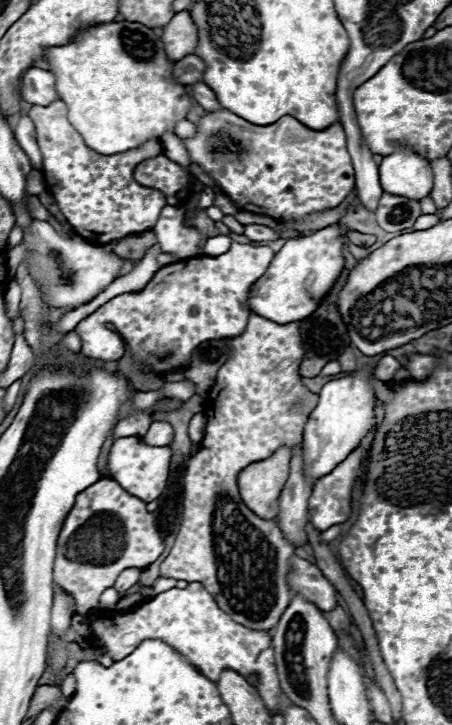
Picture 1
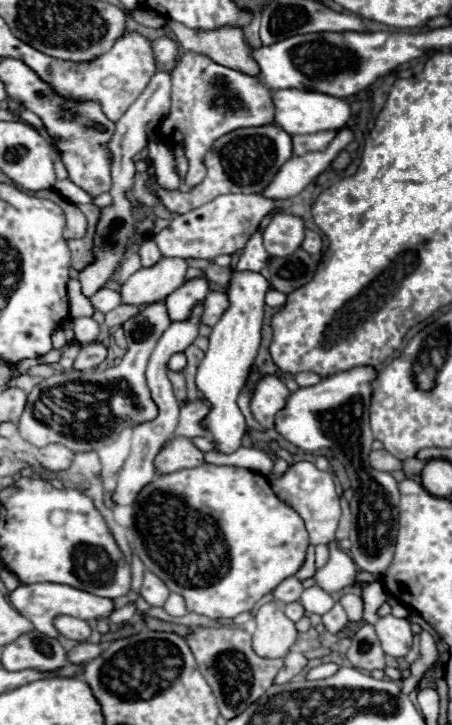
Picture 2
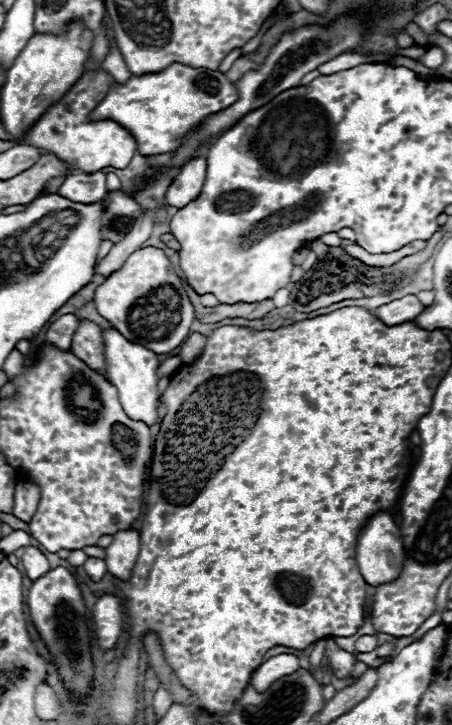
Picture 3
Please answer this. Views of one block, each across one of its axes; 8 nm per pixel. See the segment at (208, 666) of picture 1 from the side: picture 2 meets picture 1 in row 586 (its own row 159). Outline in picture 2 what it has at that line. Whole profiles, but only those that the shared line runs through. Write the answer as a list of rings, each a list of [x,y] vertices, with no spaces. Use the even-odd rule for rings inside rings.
[[[186,52],[178,60],[174,68],[174,88],[170,102],[170,114],[160,122],[160,138],[168,146],[182,144],[184,156],[188,160],[188,186],[196,186],[204,180],[204,156],[220,136],[238,128],[274,124],[272,92],[264,86],[260,76],[250,76],[240,70],[220,66],[212,58],[196,52]]]

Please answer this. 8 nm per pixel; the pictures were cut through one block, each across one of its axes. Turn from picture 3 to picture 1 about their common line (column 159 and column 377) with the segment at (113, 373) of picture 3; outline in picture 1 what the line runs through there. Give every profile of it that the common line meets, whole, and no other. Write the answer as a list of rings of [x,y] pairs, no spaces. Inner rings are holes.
[[[368,364],[362,370],[352,372],[350,376],[330,380],[322,386],[318,394],[318,406],[310,414],[302,438],[302,446],[306,450],[306,474],[310,474],[310,478],[318,480],[330,470],[334,470],[334,466],[342,462],[342,458],[346,458],[346,454],[350,454],[360,444],[360,440],[368,436],[370,430],[378,424],[374,412],[376,390],[372,386],[372,380],[376,380],[374,370],[376,364]]]

